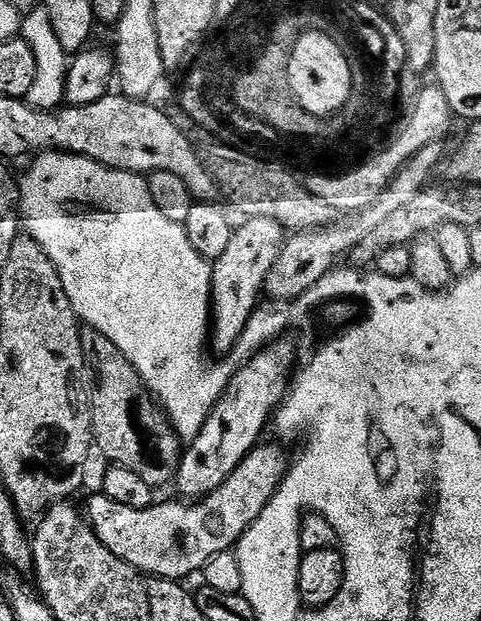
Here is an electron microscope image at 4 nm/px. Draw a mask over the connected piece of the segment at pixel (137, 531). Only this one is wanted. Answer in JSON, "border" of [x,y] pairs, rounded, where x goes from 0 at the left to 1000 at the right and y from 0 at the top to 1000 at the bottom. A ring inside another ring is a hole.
{"border":[[[538,717],[511,734],[501,749],[432,800],[410,807],[368,807],[370,810],[322,808],[316,816],[301,816],[285,823],[266,820],[266,813],[249,813],[249,807],[233,807],[222,797],[198,794],[175,815],[175,828],[181,842],[195,855],[200,865],[231,887],[249,897],[266,910],[274,910],[297,928],[324,932],[358,932],[364,936],[387,936],[401,919],[418,921],[441,897],[457,890],[493,882],[503,860],[526,845],[549,826],[557,807],[578,792],[599,757],[599,738],[578,720],[551,720]]]}

